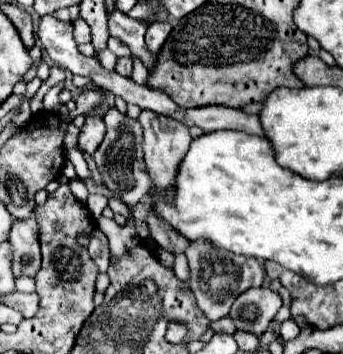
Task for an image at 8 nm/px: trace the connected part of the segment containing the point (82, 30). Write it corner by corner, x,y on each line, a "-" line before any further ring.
80,17
72,23
74,25
74,39
78,45
84,45
84,43
90,43
90,27
86,25
86,21
82,21

